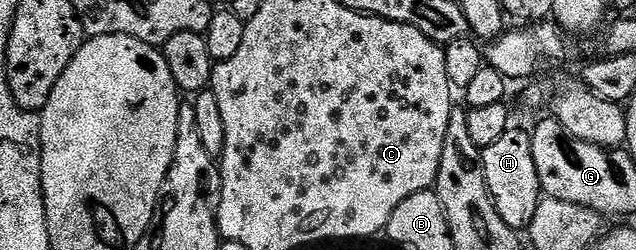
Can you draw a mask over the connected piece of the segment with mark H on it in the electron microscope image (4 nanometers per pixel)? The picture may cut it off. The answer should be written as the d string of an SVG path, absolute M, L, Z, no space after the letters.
M526 129L507 130L501 140L496 140L495 143L489 144L489 148L481 151L481 161L483 179L497 208L497 216L501 216L501 220L505 220L505 224L509 224L509 228L516 232L526 231L537 213L537 204L545 197L541 180L537 176L537 164L533 164L530 133Z

